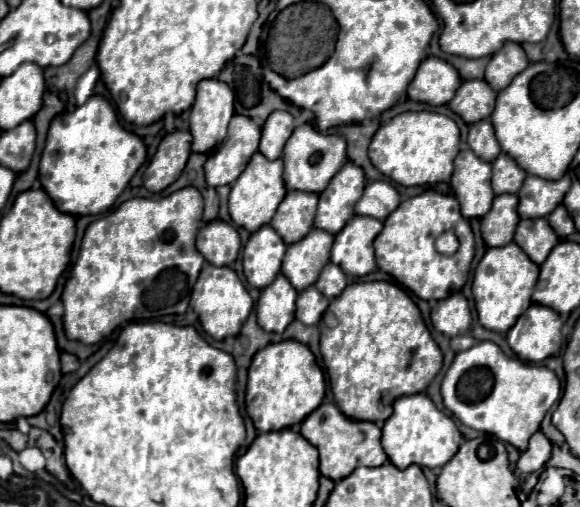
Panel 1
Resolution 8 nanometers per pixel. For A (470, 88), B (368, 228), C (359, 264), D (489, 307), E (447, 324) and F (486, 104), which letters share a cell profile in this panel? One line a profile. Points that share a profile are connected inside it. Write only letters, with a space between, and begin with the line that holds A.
A F
B C
D
E

